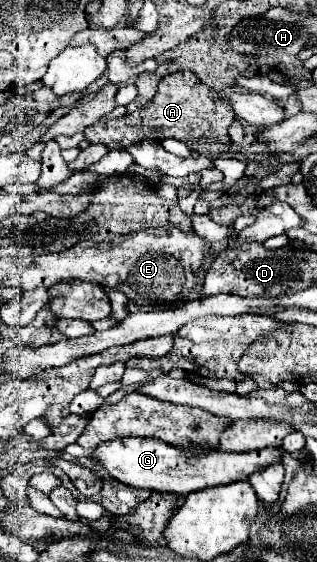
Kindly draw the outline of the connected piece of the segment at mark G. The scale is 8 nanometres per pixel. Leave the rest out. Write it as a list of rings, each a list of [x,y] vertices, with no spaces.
[[[115,438],[99,442],[93,448],[93,460],[115,480],[131,486],[145,488],[151,492],[173,492],[187,496],[189,492],[223,486],[239,480],[247,480],[253,470],[261,470],[273,462],[281,462],[281,448],[263,448],[251,452],[211,452],[201,456],[185,454],[167,442],[149,438]]]

